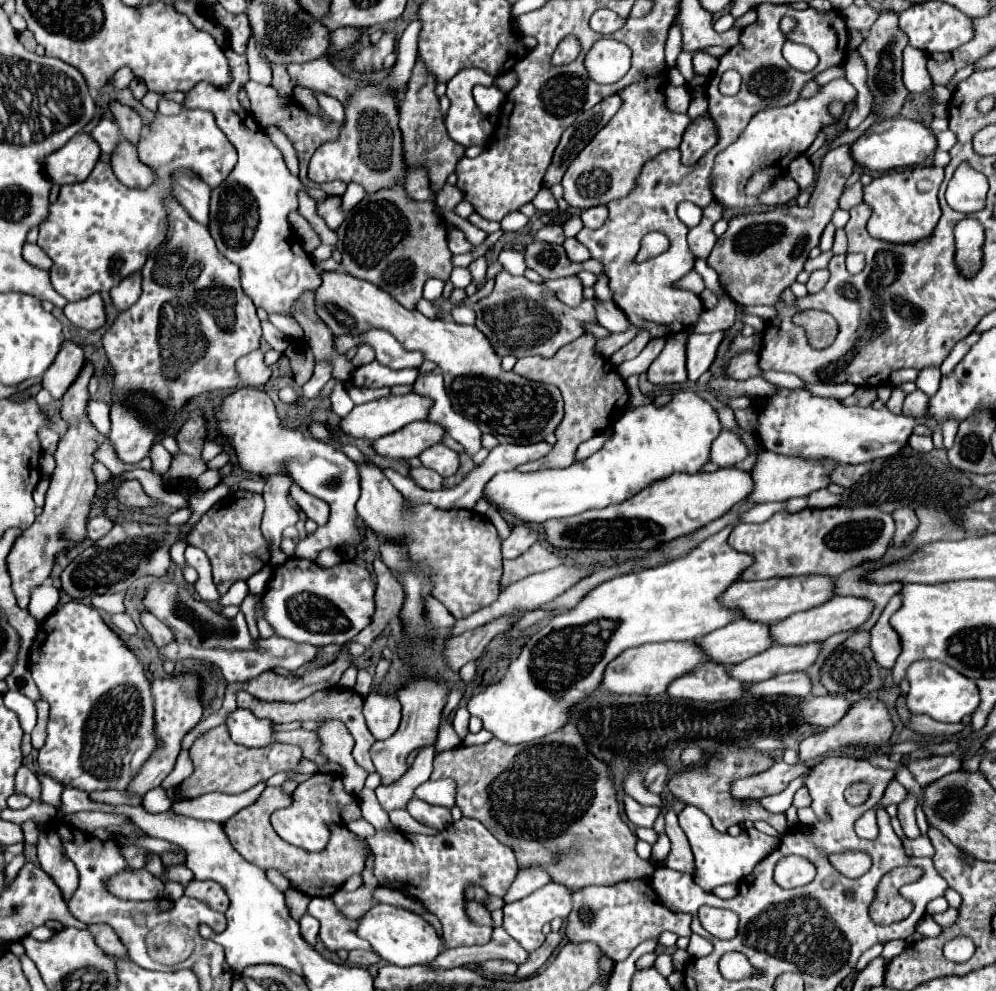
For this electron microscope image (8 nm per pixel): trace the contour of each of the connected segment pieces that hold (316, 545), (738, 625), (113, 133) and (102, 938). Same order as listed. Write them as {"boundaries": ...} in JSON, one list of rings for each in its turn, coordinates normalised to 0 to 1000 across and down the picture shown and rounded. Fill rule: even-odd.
{"boundaries":[[[[239,392],[235,394],[219,414],[221,432],[231,440],[235,456],[239,460],[239,468],[255,478],[271,482],[281,472],[287,472],[289,480],[309,498],[329,507],[331,523],[325,531],[321,531],[315,539],[305,543],[297,555],[295,563],[315,567],[319,559],[327,553],[341,555],[345,551],[359,551],[365,545],[365,533],[359,531],[357,507],[361,503],[361,478],[359,470],[335,450],[317,444],[313,440],[305,440],[301,434],[291,432],[285,424],[279,422],[277,412],[267,396],[255,392]]],[[[737,626],[697,648],[711,662],[711,666],[733,672],[771,656],[771,652],[775,652],[771,634],[773,632],[753,626]]],[[[102,119],[90,135],[92,135],[92,139],[96,141],[96,145],[100,147],[100,151],[104,155],[112,155],[112,151],[116,149],[116,145],[122,139],[116,123],[114,121],[106,121],[106,119]]],[[[90,934],[90,940],[94,942],[94,947],[96,947],[96,953],[104,959],[104,961],[108,961],[108,963],[112,963],[112,965],[116,965],[116,967],[129,967],[131,969],[131,965],[129,965],[129,959],[127,959],[127,955],[118,949],[118,945],[116,945],[116,940],[112,940],[112,936],[108,936],[108,934]]]]}

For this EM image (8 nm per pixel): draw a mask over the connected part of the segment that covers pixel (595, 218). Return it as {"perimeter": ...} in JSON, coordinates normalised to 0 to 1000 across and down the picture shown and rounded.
{"perimeter":[[[596,208],[596,210],[590,210],[582,216],[586,228],[590,230],[602,230],[602,226],[606,226],[608,222],[608,210],[606,208]]]}

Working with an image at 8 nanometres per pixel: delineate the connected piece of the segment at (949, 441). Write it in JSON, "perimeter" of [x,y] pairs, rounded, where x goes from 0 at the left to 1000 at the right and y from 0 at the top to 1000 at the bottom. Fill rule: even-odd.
{"perimeter":[[[950,424],[950,426],[946,426],[946,438],[948,438],[948,452],[950,452],[950,454],[956,452],[958,442],[960,442],[960,438],[962,438],[962,430],[964,430],[964,426],[960,426],[960,424]]]}

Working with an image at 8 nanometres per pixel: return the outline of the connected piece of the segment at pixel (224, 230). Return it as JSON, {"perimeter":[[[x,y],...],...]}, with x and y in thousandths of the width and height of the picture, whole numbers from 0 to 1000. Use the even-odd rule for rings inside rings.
{"perimeter":[[[227,50],[231,61],[233,85],[229,91],[213,89],[211,85],[199,85],[187,95],[187,109],[201,109],[215,115],[219,129],[229,137],[229,141],[239,151],[239,165],[233,176],[225,182],[221,190],[213,192],[211,202],[211,226],[209,232],[219,248],[219,252],[241,270],[241,283],[245,295],[253,305],[267,315],[291,317],[293,305],[305,295],[321,289],[321,276],[313,268],[313,262],[303,252],[301,246],[289,246],[289,216],[297,212],[297,196],[307,193],[317,205],[329,197],[320,191],[305,188],[297,178],[293,178],[285,165],[281,151],[273,144],[254,117],[239,103],[239,89],[249,83],[247,57]]]}

